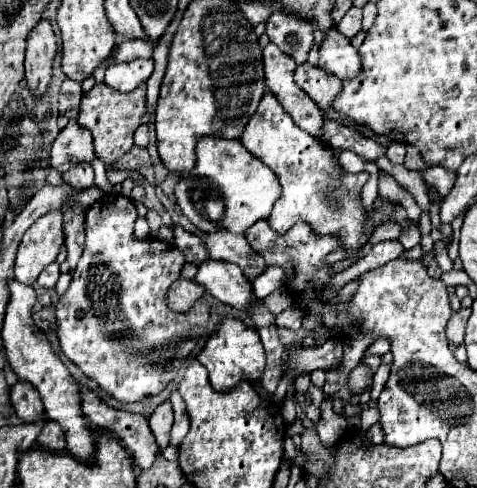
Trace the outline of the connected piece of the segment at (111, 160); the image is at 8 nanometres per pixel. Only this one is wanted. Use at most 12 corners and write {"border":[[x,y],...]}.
{"border":[[96,83],[76,121],[96,157],[118,163],[134,131],[152,125],[146,87],[132,93]]}

